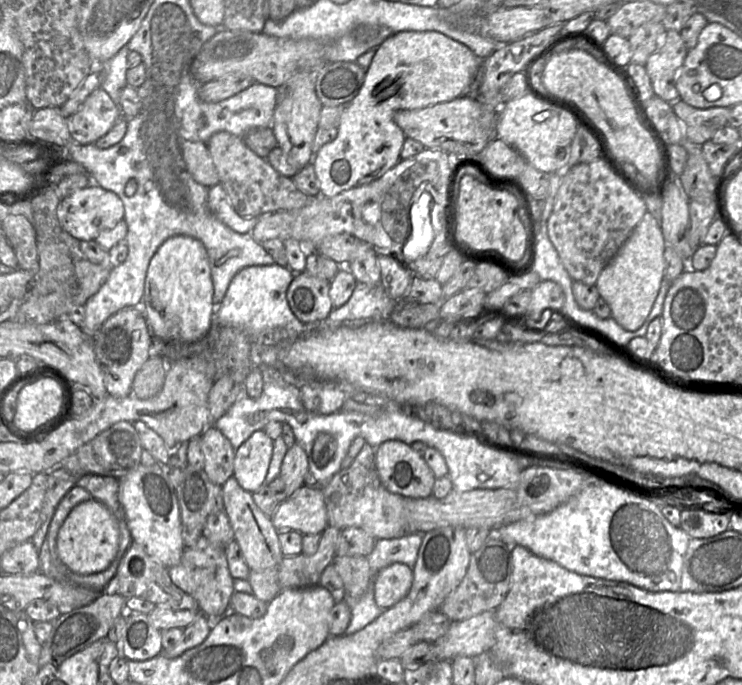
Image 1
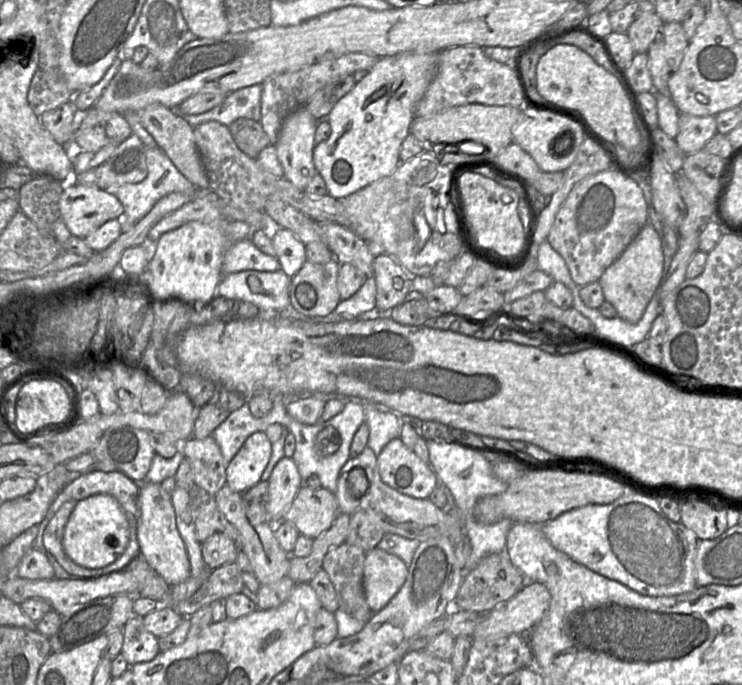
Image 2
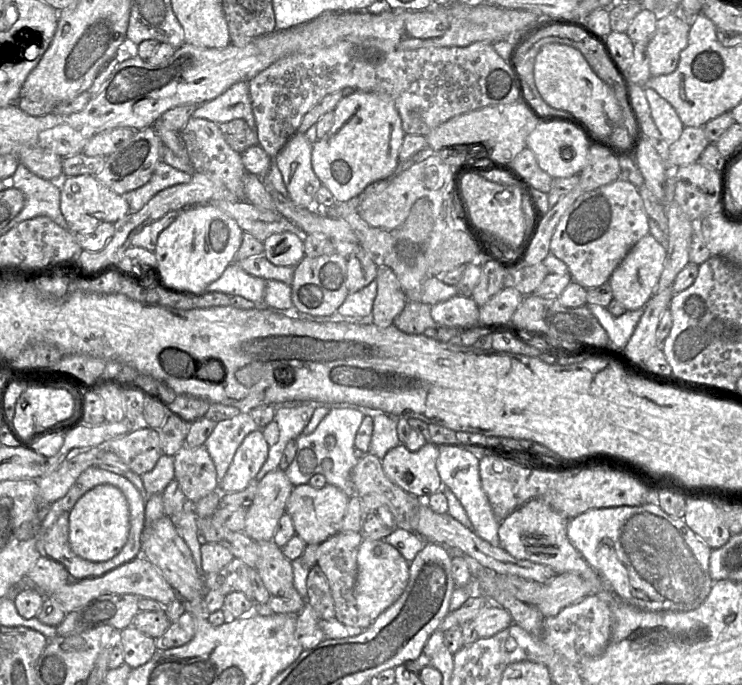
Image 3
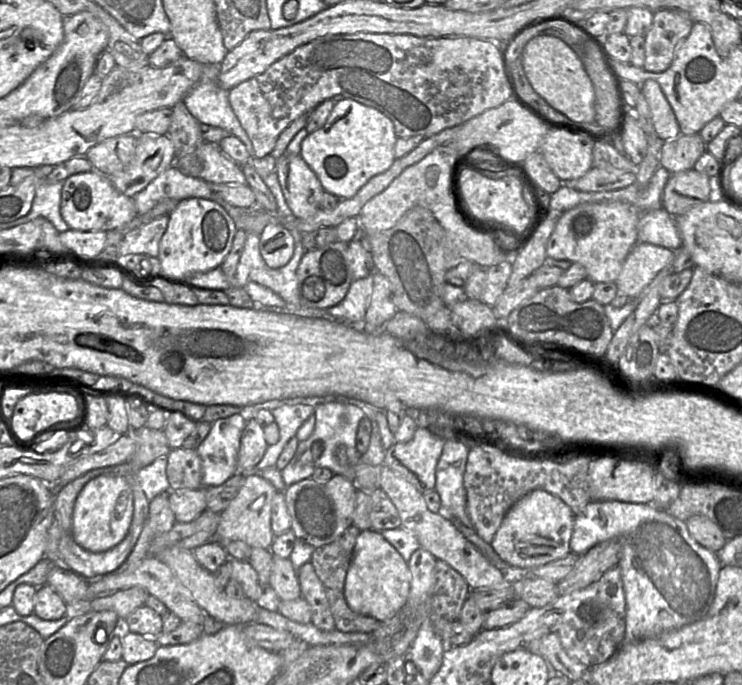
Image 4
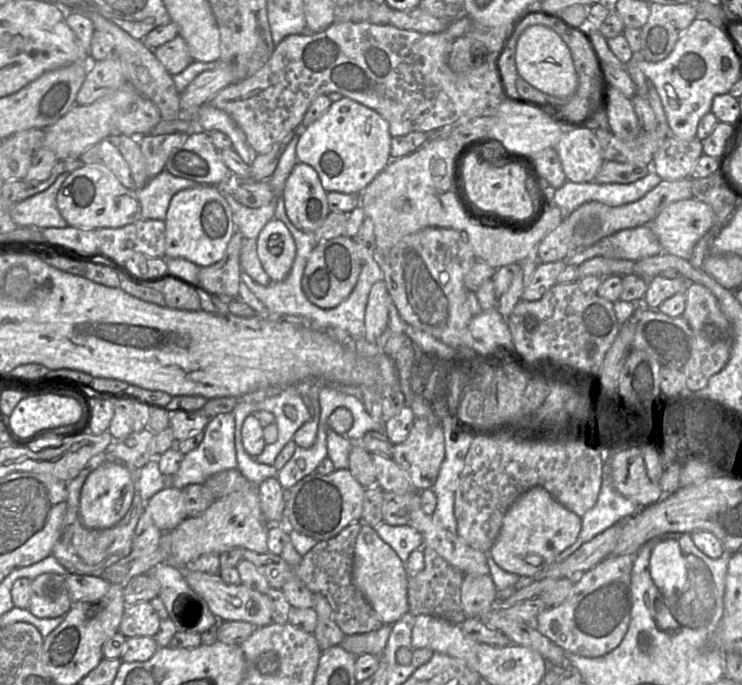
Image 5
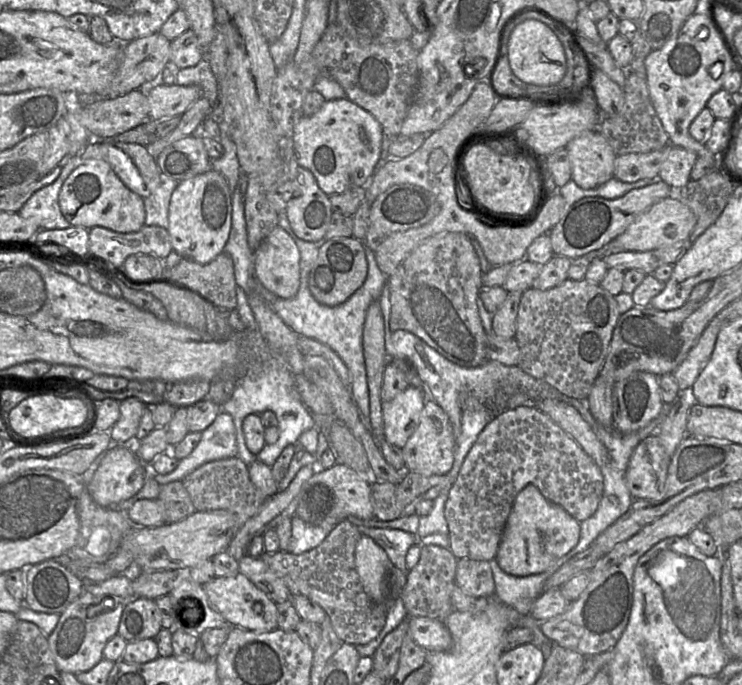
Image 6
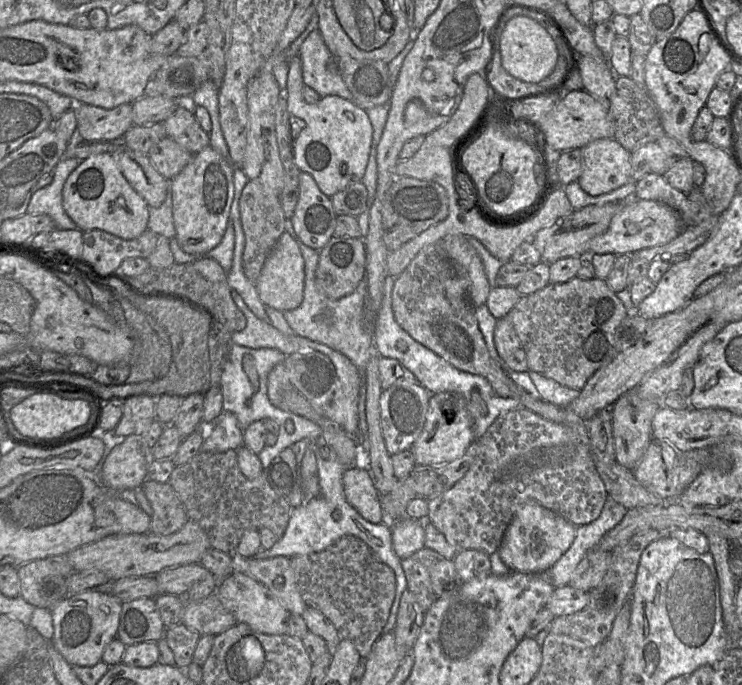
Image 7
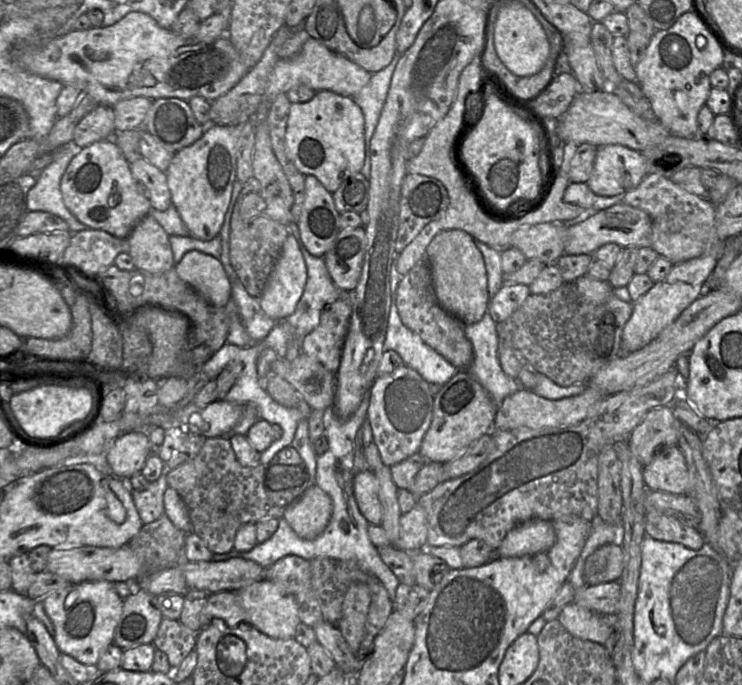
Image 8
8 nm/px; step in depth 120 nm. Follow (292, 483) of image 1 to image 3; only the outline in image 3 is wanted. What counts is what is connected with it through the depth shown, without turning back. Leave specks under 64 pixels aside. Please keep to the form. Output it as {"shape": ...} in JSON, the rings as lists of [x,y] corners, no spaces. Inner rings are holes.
{"shape":[[[283,470],[267,473],[258,482],[255,498],[247,508],[243,532],[254,541],[271,541],[293,488]]]}

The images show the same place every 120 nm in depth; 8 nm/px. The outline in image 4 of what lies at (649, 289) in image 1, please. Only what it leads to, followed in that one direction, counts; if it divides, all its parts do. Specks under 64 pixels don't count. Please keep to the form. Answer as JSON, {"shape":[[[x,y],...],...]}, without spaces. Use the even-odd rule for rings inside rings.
{"shape":[[[637,243],[627,256],[616,280],[619,290],[636,299],[667,265],[671,265],[676,251],[649,243]]]}

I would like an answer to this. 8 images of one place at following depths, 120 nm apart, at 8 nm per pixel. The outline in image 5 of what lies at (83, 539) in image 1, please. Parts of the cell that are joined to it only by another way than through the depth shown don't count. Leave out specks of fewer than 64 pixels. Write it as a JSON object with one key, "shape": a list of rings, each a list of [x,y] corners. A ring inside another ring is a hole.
{"shape":[[[106,460],[87,477],[80,495],[80,520],[90,529],[115,526],[128,512],[135,495],[135,474],[120,460]]]}

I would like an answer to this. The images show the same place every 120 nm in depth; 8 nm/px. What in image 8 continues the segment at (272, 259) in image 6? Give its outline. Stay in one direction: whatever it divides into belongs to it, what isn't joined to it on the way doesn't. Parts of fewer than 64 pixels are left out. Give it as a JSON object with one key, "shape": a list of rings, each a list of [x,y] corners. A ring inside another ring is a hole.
{"shape":[[[289,234],[259,297],[262,310],[274,321],[286,320],[300,300],[307,269],[295,237]]]}

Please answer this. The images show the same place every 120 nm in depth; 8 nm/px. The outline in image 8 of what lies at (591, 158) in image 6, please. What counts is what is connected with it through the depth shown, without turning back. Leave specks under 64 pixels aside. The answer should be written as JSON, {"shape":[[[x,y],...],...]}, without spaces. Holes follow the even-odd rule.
{"shape":[[[598,147],[588,187],[598,196],[613,197],[635,189],[647,175],[645,156],[628,147]]]}

